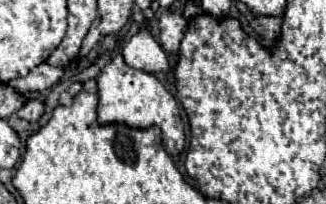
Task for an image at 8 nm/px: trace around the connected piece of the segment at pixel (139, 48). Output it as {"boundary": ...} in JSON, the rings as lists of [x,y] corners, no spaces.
{"boundary":[[[148,26],[142,28],[122,50],[124,62],[132,68],[144,72],[168,72],[168,56],[160,48],[160,44],[152,38]]]}

